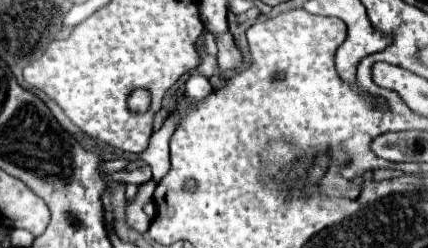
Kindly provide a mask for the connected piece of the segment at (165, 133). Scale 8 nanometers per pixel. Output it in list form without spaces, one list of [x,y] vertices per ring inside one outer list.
[[[169,115],[169,119],[163,123],[163,127],[151,135],[149,147],[143,153],[139,153],[137,159],[135,159],[135,161],[141,161],[141,163],[151,167],[155,183],[159,183],[163,179],[163,175],[167,173],[167,169],[171,169],[171,163],[169,163],[169,137],[173,133],[173,123],[177,123],[177,119],[179,117]]]

